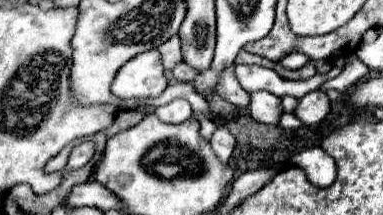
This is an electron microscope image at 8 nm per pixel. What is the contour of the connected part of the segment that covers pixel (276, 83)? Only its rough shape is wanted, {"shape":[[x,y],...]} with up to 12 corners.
{"shape":[[235,65],[247,93],[269,91],[297,99],[341,73],[317,73],[307,81],[287,81],[259,65]]}

